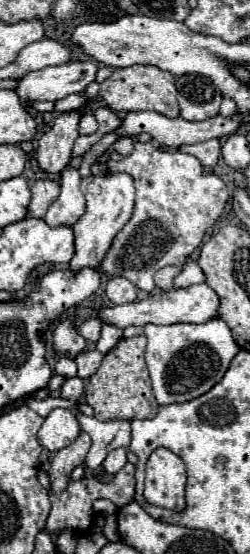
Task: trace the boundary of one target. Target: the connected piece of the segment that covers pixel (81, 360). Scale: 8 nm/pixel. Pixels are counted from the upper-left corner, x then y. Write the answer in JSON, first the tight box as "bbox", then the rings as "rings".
{"bbox":[76,349,102,379],"rings":[[[92,349],[92,351],[82,351],[76,355],[76,365],[78,365],[78,377],[80,379],[88,379],[90,375],[96,373],[96,369],[100,367],[100,361],[102,361],[102,353]]]}

